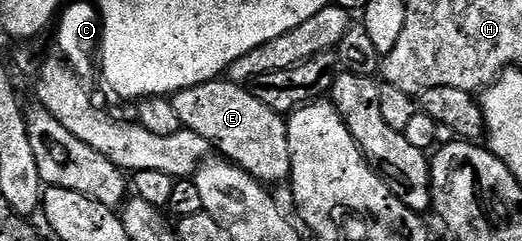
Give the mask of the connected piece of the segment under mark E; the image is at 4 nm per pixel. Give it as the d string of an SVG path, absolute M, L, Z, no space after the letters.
M212 81L176 91L170 96L170 100L173 105L173 113L181 117L186 130L205 137L205 141L214 145L222 158L234 163L242 171L258 179L260 183L272 185L271 183L279 183L282 179L284 182L290 176L291 154L287 136L287 119L273 109L269 109L269 105L257 101L257 97L253 97L253 93L246 86L230 81Z

